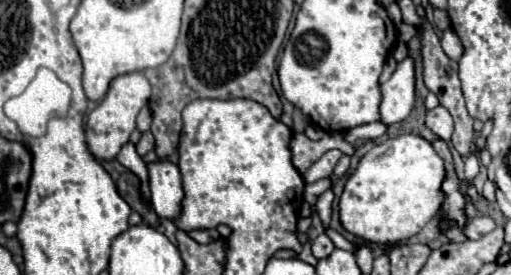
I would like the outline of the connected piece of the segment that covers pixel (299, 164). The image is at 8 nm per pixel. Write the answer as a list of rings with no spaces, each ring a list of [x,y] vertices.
[[[341,132],[325,134],[321,140],[313,142],[305,134],[293,134],[291,138],[291,150],[293,150],[293,166],[303,174],[313,162],[317,162],[327,150],[341,150],[347,156],[353,156],[355,146],[349,144]]]

